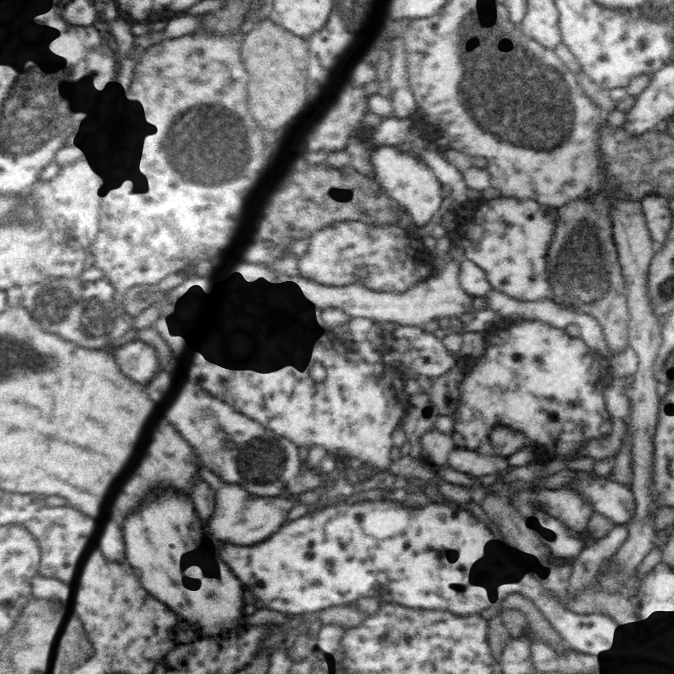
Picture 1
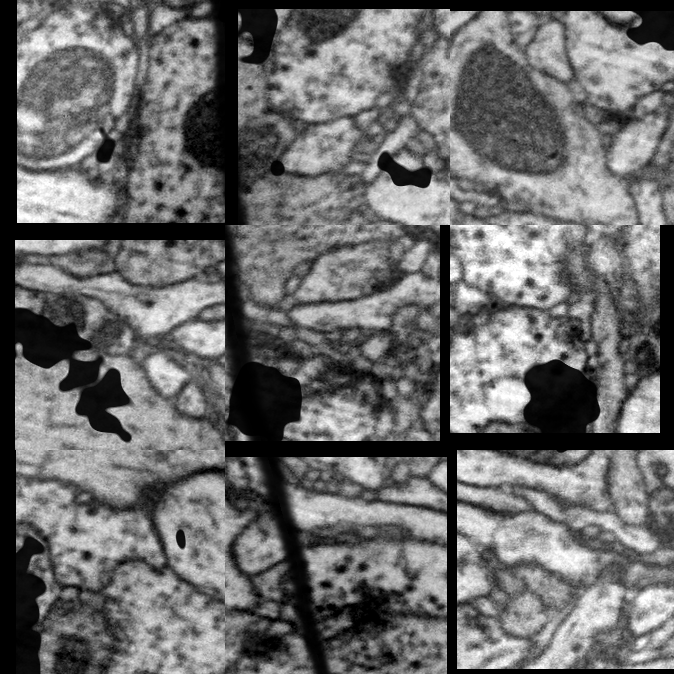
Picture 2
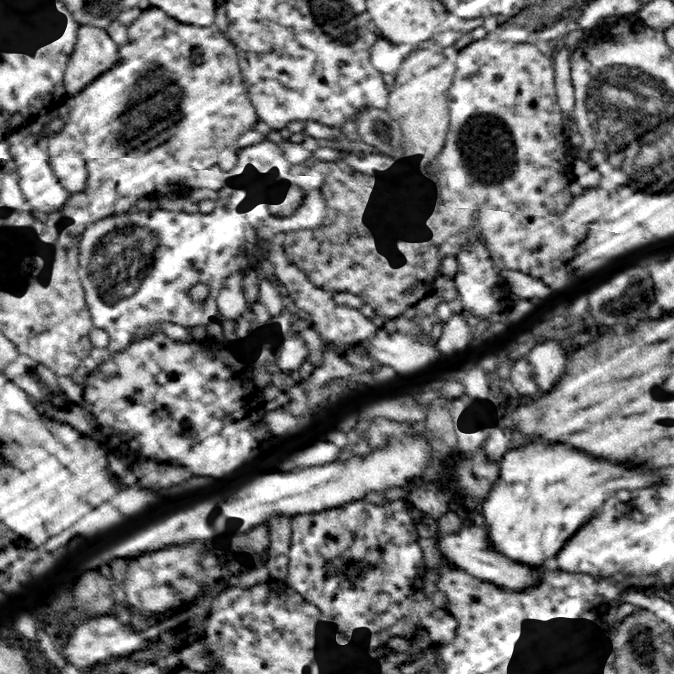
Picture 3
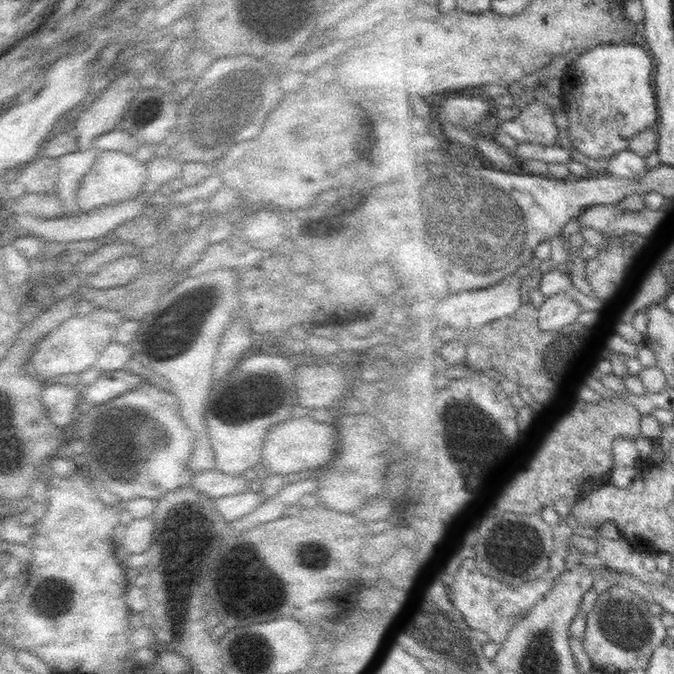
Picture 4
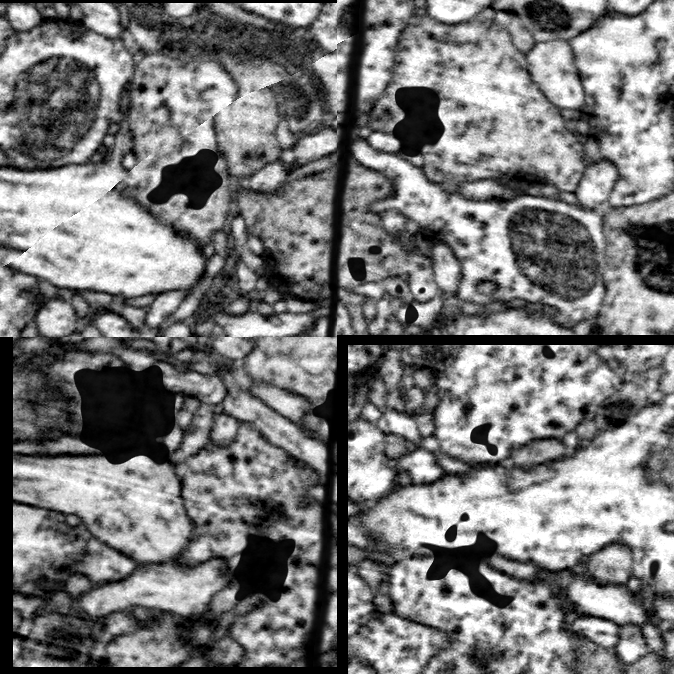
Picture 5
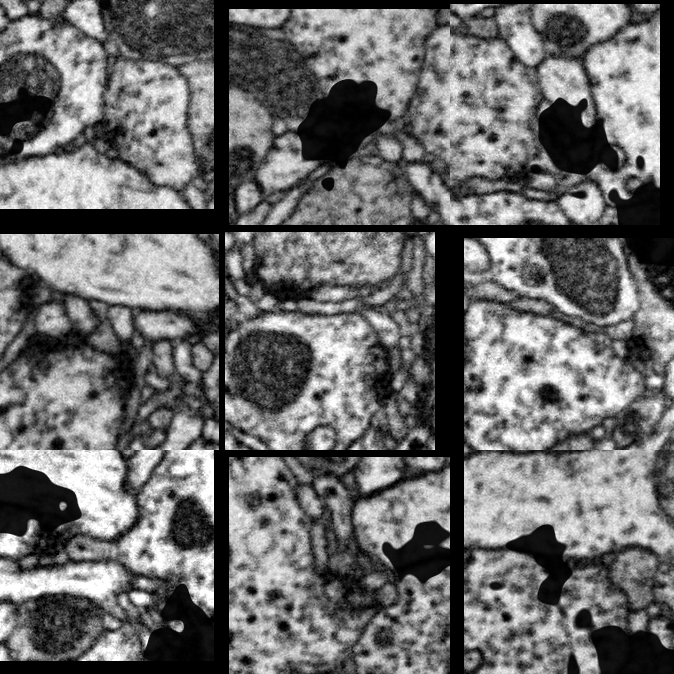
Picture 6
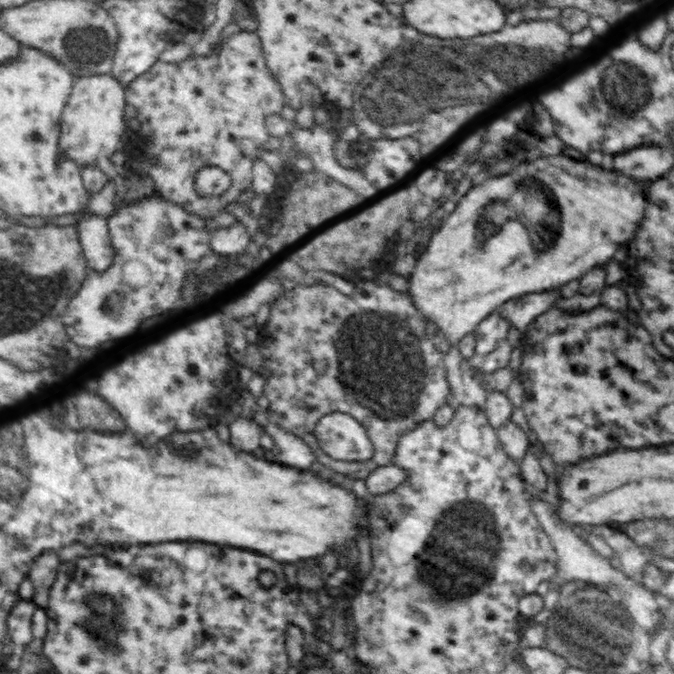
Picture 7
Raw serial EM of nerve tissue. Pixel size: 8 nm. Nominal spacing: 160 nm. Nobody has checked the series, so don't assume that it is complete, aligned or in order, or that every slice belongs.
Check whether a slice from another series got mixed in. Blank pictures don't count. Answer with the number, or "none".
4

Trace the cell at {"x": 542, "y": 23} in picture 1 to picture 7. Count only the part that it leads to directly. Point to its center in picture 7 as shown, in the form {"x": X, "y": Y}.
{"x": 94, "y": 126}

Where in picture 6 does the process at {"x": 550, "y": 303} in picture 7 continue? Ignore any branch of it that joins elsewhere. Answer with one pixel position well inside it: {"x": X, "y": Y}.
{"x": 167, "y": 326}

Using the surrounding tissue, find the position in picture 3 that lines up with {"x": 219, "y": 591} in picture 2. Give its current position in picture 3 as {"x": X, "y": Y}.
{"x": 500, "y": 585}

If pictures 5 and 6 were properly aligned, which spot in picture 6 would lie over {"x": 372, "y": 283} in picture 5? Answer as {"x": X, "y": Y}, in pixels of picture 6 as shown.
{"x": 381, "y": 287}

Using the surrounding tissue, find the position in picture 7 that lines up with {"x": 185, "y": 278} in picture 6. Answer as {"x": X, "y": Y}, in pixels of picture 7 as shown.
{"x": 475, "y": 257}

